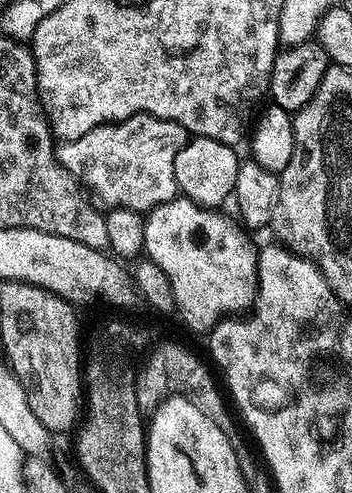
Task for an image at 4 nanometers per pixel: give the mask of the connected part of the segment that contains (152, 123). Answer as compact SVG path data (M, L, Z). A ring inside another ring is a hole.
M133 114L123 122L97 126L76 140L61 143L56 153L60 165L80 176L85 189L103 207L149 212L179 197L174 165L176 152L184 148L187 140L187 132L180 124L151 114Z

